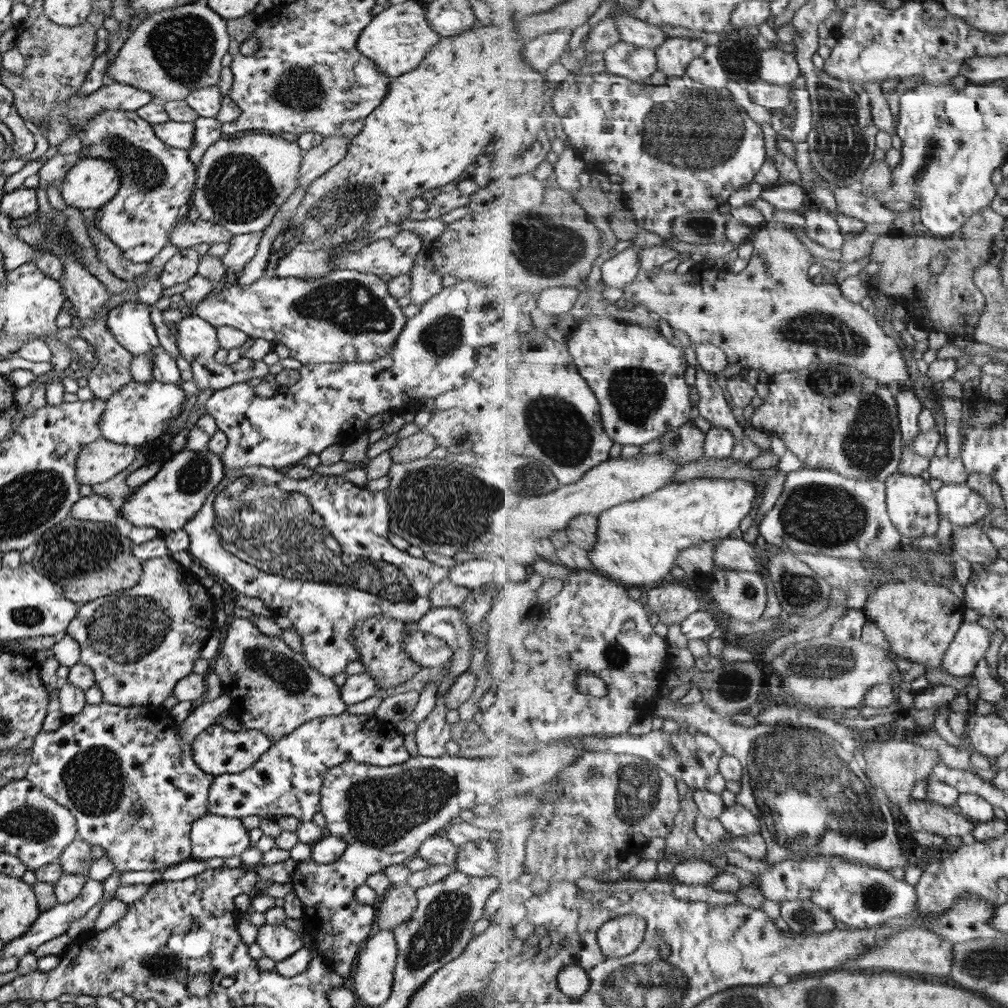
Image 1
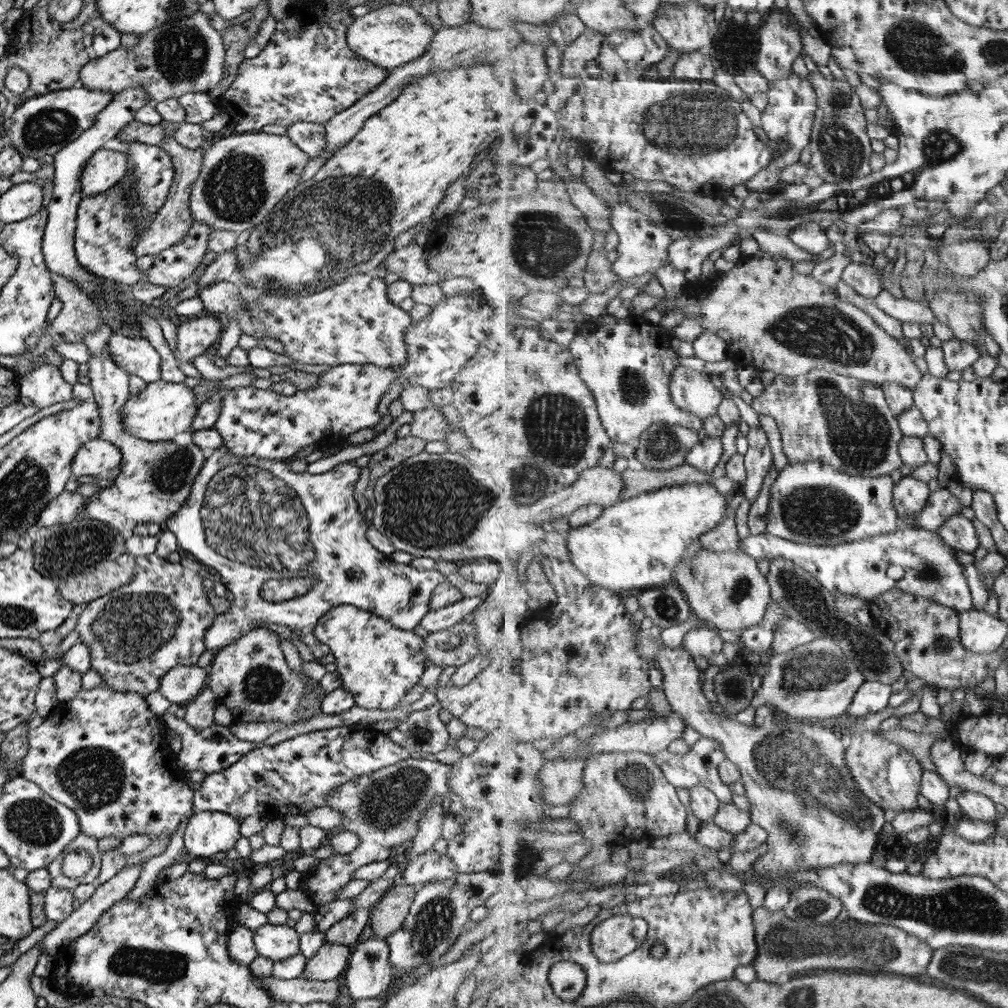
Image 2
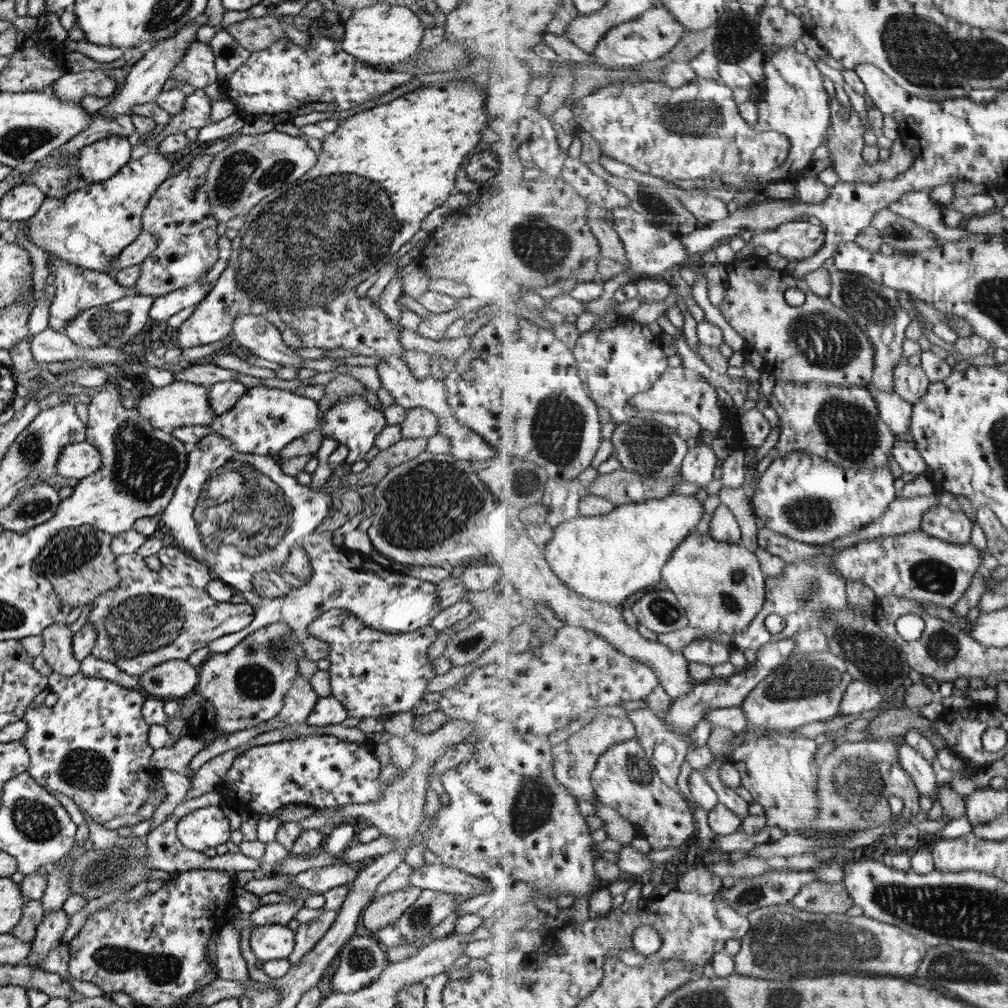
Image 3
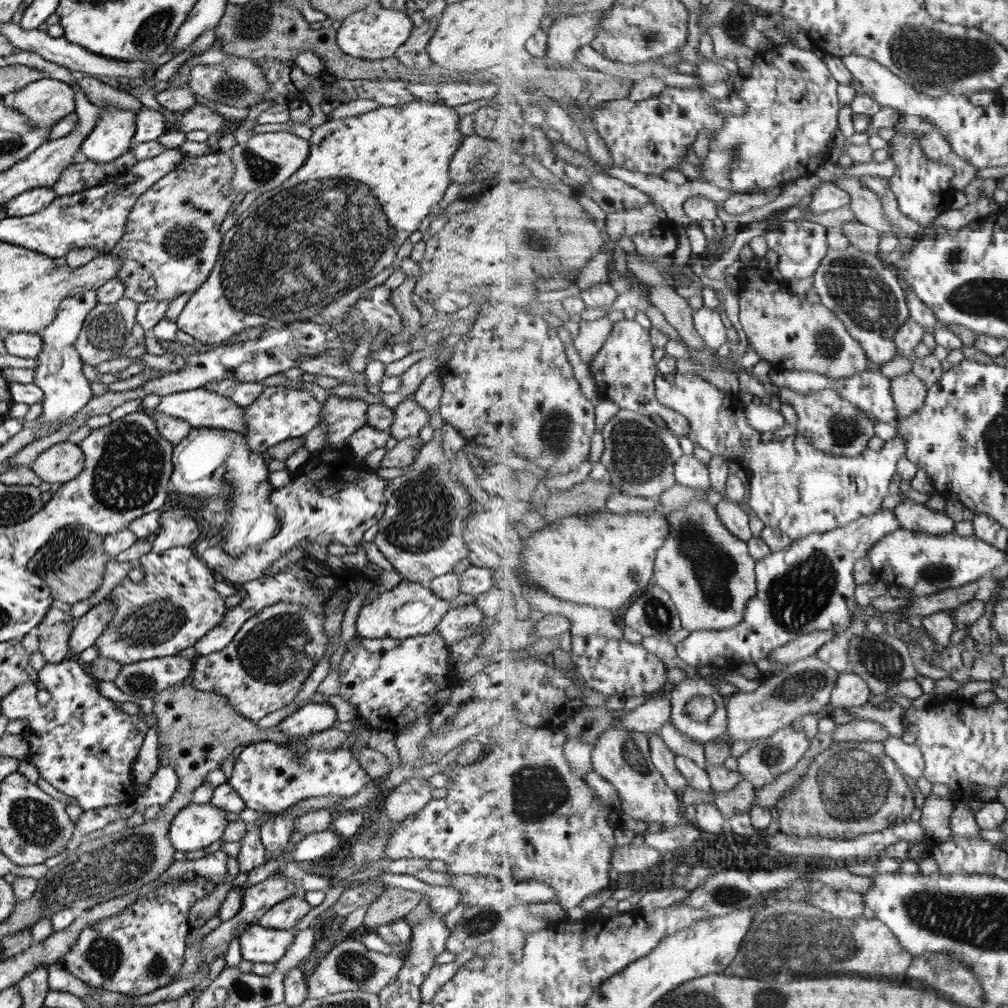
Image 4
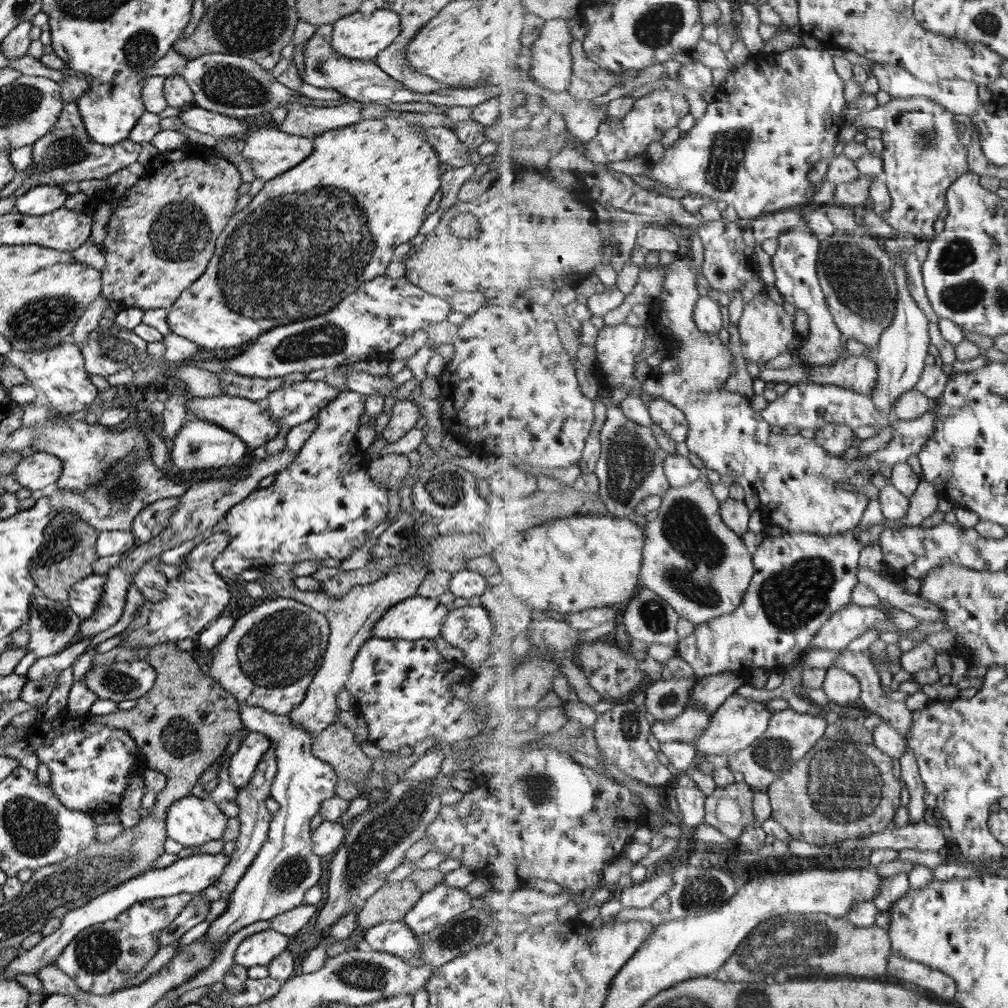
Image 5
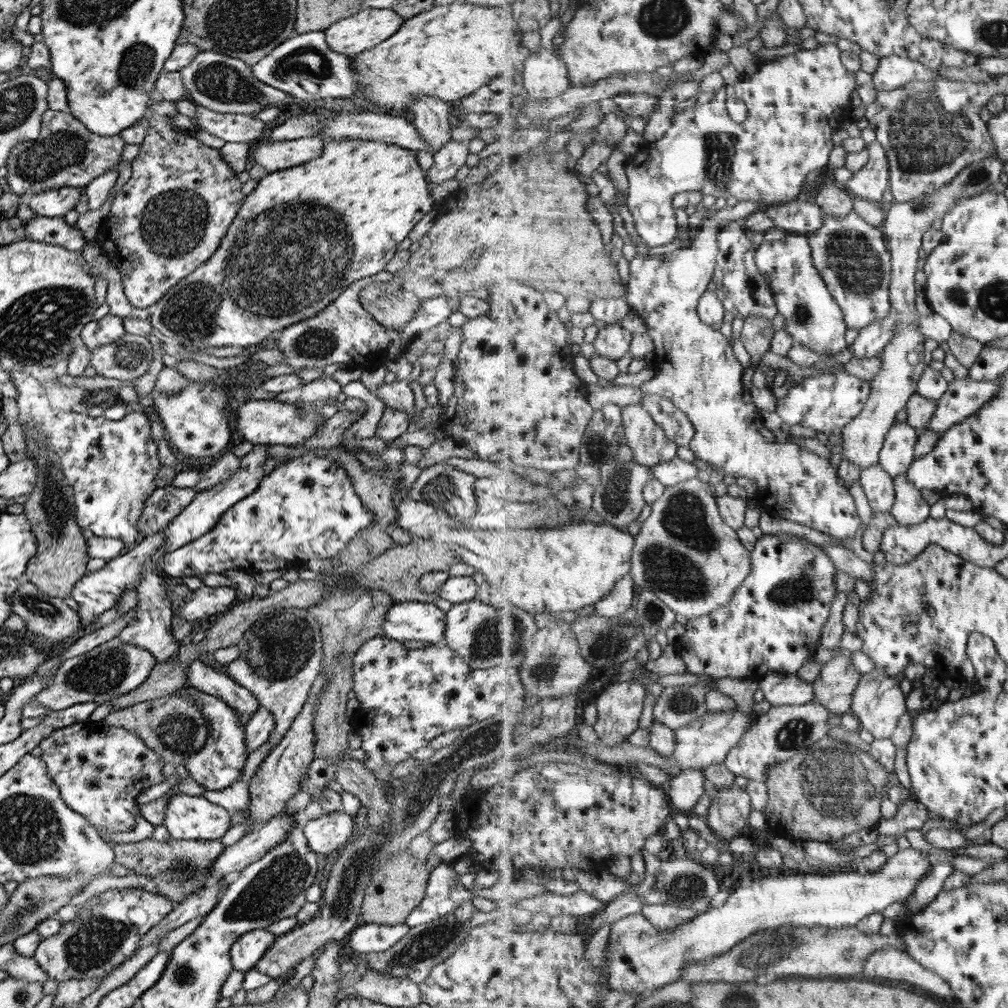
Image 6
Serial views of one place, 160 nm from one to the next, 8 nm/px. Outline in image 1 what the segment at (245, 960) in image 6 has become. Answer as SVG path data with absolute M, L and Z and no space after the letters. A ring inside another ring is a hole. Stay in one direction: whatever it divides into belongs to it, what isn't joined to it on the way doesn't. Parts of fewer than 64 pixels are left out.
M283 924L261 925L254 943L262 950L263 957L275 962L285 960L302 947L299 934L287 929Z

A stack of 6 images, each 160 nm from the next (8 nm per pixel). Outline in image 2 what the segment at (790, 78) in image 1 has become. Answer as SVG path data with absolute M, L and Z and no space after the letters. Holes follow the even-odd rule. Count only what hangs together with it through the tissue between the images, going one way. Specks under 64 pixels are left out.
M774 6L764 16L758 32L761 46L757 59L757 67L770 82L787 78L791 74L793 62L803 52L803 42L801 42L801 32L799 32L800 28L798 26L799 22L795 18L795 14L789 8L783 11L781 8Z

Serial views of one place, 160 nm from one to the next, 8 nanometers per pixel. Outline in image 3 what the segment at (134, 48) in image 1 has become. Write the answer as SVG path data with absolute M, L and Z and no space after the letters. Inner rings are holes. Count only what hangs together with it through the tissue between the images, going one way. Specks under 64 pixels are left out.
M195 36L186 52L173 65L170 78L181 81L186 90L202 89L217 81L209 44L201 44ZM109 69L83 70L79 73L63 72L47 91L52 91L61 102L81 100L84 96L107 97L113 91L113 79L103 75Z

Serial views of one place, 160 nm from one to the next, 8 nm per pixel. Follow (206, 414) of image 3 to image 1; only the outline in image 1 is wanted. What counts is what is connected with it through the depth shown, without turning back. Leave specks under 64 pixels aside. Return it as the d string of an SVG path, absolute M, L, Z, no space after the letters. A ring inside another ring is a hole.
M154 380L145 383L130 381L105 400L105 408L99 419L101 438L133 447L146 445L168 431L181 414L185 400L179 385Z

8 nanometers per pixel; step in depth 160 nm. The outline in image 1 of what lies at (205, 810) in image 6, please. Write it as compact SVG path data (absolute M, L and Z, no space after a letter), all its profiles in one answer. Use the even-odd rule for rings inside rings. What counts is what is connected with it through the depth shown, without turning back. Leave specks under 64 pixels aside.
M205 813L191 823L189 859L206 861L239 857L245 848L249 848L247 833L240 819Z

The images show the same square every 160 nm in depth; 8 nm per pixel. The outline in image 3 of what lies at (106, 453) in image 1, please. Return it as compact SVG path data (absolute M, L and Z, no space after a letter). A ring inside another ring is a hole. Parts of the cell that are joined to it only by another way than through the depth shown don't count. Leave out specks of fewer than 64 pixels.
M84 440L66 444L56 458L56 474L63 478L79 480L91 475L100 466L100 452Z

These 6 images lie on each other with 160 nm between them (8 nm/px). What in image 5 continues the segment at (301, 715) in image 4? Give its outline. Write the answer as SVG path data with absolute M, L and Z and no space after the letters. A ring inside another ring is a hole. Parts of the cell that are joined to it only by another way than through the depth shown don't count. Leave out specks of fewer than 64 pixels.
M239 704L239 719L243 724L243 728L247 731L259 732L263 734L271 743L274 743L272 750L274 766L277 767L275 777L270 787L270 797L277 802L279 809L270 816L266 839L261 844L259 851L253 862L249 864L249 868L245 870L244 875L237 881L235 888L228 895L226 909L213 921L205 931L204 938L212 946L218 948L216 952L221 950L222 944L228 940L234 932L241 930L247 924L259 922L259 920L270 920L277 914L283 914L296 906L303 903L305 891L313 885L317 885L321 868L319 857L311 853L309 820L318 812L320 804L332 798L334 794L335 784L337 784L337 775L335 771L321 760L317 759L311 753L311 742L313 737L311 734L305 733L303 729L295 727L288 715L275 715L255 705Z

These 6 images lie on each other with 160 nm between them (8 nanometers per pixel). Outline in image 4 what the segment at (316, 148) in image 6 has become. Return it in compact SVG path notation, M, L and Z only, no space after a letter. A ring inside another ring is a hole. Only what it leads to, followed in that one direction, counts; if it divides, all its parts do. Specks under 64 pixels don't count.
M289 131L263 132L251 135L246 141L231 148L230 159L234 166L230 185L236 194L256 191L258 194L274 189L299 170L308 155L308 140Z

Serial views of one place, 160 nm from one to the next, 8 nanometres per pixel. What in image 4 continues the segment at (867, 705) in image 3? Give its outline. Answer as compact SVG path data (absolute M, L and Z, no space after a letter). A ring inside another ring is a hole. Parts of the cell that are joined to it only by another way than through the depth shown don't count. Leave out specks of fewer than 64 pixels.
M843 672L832 692L832 703L841 711L845 711L845 708L861 708L869 703L873 695L872 689L862 676L853 672Z

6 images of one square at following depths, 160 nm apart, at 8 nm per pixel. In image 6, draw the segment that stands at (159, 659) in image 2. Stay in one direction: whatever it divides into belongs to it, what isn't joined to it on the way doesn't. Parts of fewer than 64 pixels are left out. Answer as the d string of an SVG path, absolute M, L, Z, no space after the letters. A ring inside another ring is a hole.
M200 586L189 591L184 603L177 608L181 620L191 622L204 619L205 616L222 612L235 598L234 587Z

